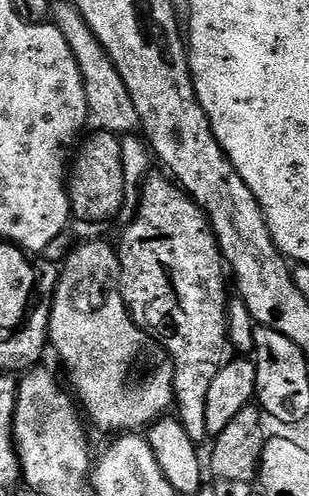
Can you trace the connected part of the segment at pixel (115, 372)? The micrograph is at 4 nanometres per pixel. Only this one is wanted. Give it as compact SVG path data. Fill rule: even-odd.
M83 242L78 246L79 243L70 251L57 274L47 329L50 349L59 353L71 377L70 389L89 420L112 434L144 429L160 417L161 410L174 405L174 366L163 346L139 327L127 311L119 290L118 249L107 242Z

